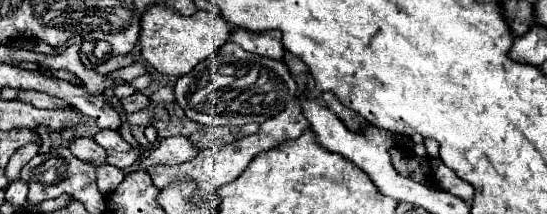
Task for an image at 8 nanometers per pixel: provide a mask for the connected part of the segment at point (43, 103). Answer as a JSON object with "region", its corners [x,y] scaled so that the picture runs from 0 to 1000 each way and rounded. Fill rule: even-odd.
{"region":[[[37,425],[33,472],[44,481],[59,481],[69,509],[106,509],[106,500],[128,500],[128,481],[121,481],[117,463],[84,444],[84,435],[69,435],[69,425]]]}

